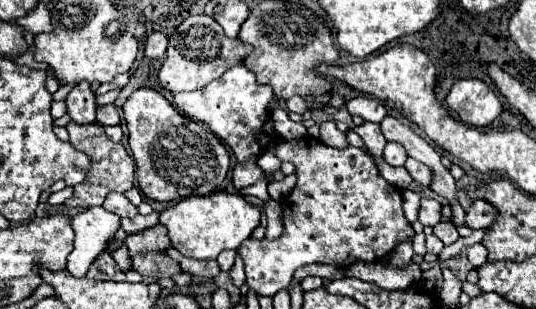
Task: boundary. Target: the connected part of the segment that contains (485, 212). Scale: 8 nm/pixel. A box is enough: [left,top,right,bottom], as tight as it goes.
[465,201,495,231]

